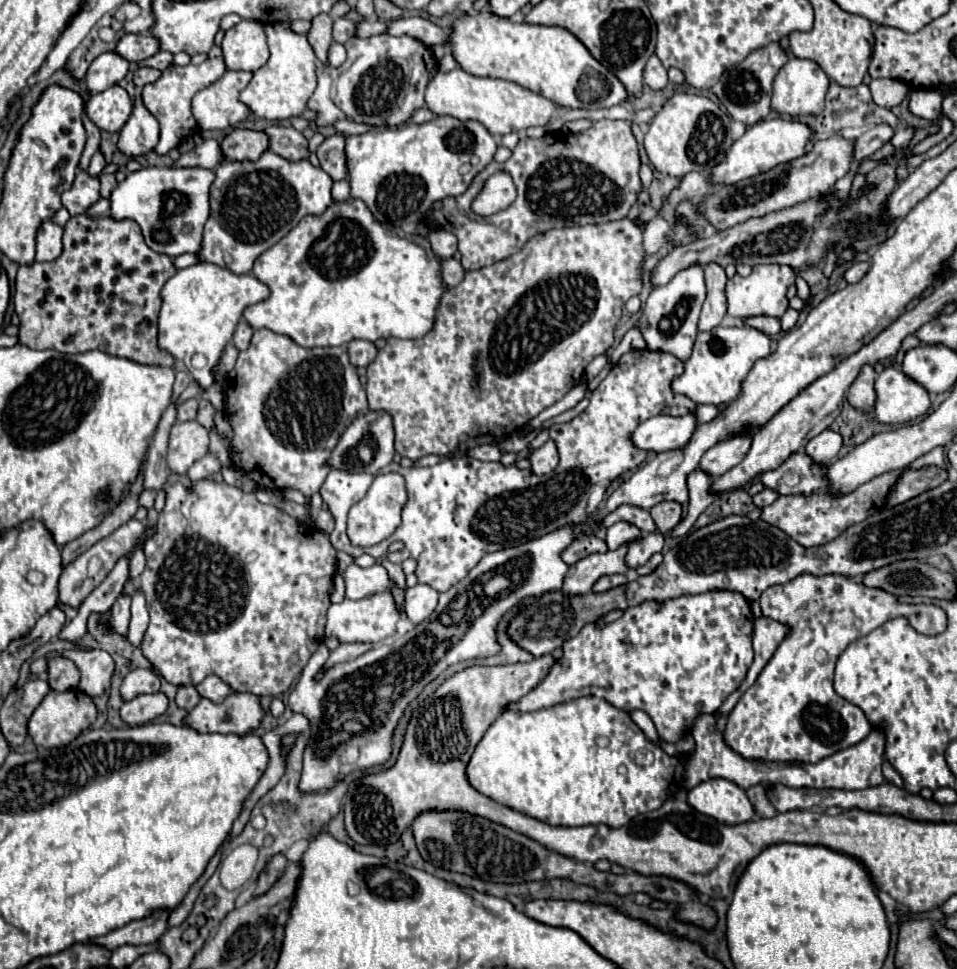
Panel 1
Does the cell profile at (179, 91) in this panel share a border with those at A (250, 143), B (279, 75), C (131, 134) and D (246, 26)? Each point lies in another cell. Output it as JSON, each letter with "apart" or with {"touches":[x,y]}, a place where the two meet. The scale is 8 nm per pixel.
{"A":"apart","B":"apart","C":{"touches":[155,119]},"D":{"touches":[224,62]}}

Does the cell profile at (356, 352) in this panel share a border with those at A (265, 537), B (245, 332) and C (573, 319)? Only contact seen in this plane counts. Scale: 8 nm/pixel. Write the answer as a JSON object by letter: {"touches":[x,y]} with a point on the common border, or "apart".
{"A":"apart","B":"apart","C":{"touches":[373,359]}}

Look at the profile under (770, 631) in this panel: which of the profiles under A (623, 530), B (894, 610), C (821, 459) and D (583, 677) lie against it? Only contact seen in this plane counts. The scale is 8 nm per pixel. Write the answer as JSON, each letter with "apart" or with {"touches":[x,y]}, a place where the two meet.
{"A":"apart","B":{"touches":[767,662]},"C":"apart","D":{"touches":[747,670]}}

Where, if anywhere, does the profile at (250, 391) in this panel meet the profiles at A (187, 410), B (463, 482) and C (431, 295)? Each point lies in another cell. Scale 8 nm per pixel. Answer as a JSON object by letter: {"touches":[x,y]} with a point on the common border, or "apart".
{"A":"apart","B":{"touches":[324,479]},"C":{"touches":[295,341]}}

